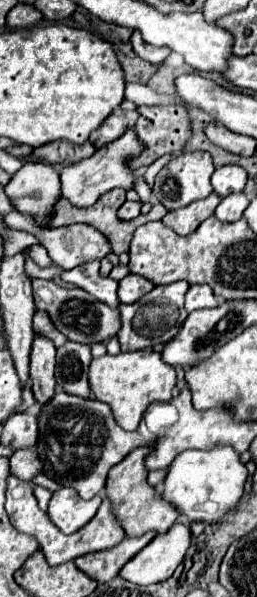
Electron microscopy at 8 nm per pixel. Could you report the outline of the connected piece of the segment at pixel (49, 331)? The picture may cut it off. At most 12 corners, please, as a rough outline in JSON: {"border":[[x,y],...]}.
{"border":[[37,310],[33,330],[63,346],[67,336],[55,328],[49,314]]}

